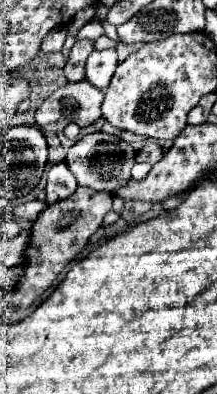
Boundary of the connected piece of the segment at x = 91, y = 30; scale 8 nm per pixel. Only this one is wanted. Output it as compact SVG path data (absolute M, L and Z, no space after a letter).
M87 23L85 27L79 29L77 37L79 37L79 39L91 39L91 41L97 41L103 33L105 33L105 31L103 31L103 25L99 25L99 23Z

